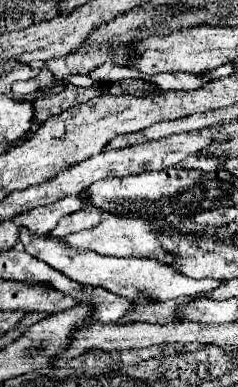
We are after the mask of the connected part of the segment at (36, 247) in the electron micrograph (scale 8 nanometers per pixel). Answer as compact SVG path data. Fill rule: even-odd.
M22 229L22 245L32 257L52 265L54 269L58 269L66 277L70 277L78 283L84 283L84 285L104 287L112 293L118 293L118 295L130 299L130 301L140 301L140 299L168 301L168 299L178 299L178 297L196 297L198 293L212 291L222 283L216 279L182 277L182 273L178 273L174 267L164 265L154 259L104 257L104 255L98 255L98 253L86 251L86 249L82 253L78 253L76 249L66 249L66 245L58 245L58 239L50 237L50 235L48 237L30 237L30 233L26 233L26 229Z

